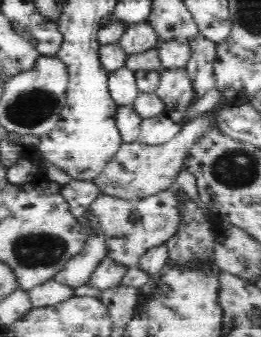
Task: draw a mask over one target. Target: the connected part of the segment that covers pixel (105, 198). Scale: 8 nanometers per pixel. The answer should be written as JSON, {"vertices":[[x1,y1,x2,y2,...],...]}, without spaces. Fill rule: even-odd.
{"vertices":[[176,184,144,198,122,199,101,193,89,207,90,212,100,219,104,233,108,235,108,258,128,267,137,267,143,254,152,248,165,246,176,237,180,226,186,222,185,207,192,203,188,192]]}

